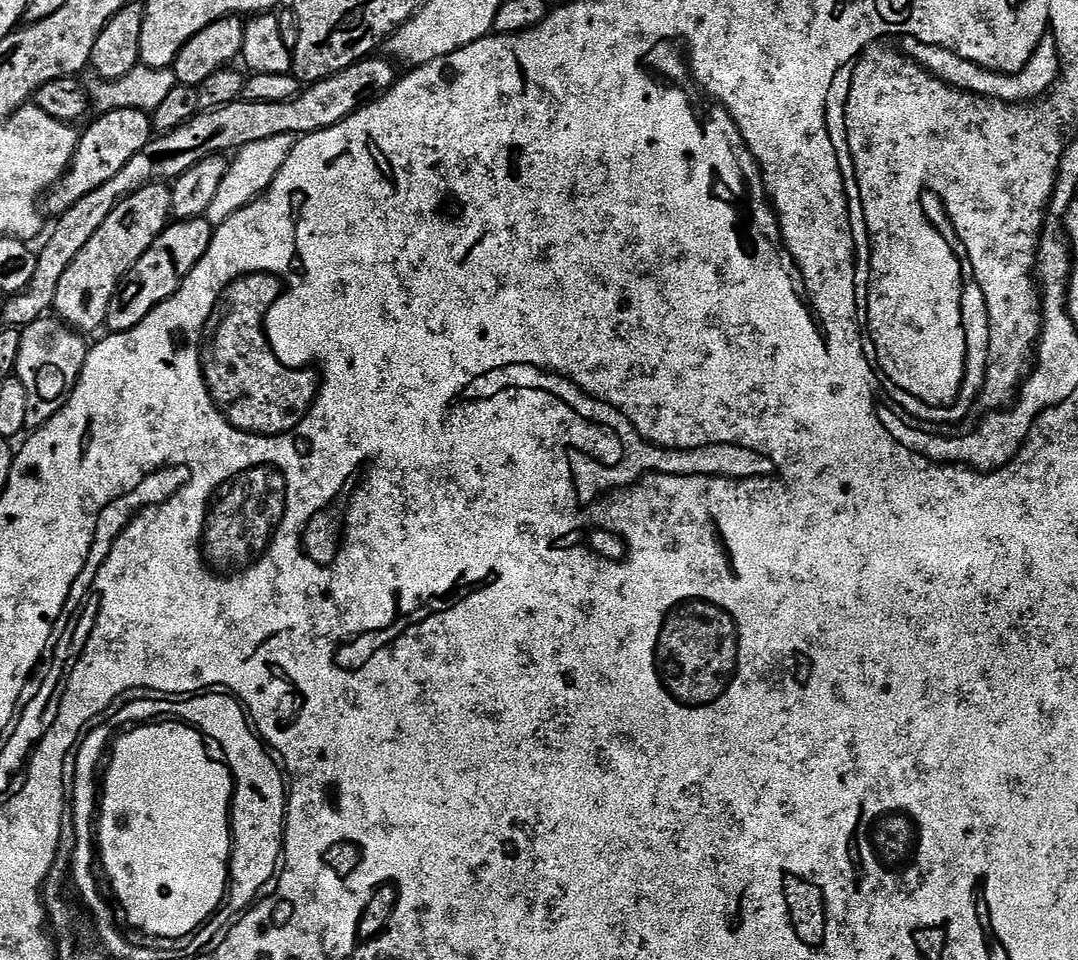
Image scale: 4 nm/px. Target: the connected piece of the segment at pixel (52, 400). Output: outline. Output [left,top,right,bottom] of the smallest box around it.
[14,315,88,429]

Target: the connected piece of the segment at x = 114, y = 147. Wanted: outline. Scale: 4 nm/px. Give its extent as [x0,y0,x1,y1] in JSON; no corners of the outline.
[42,108,154,218]

